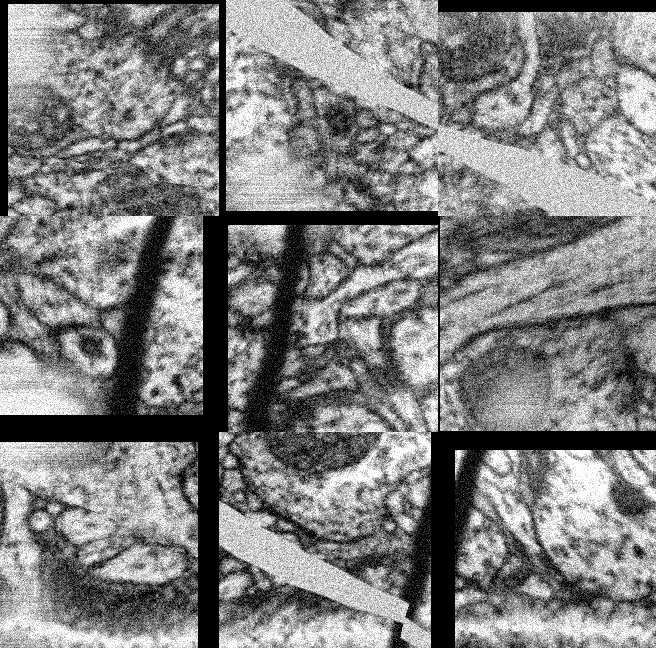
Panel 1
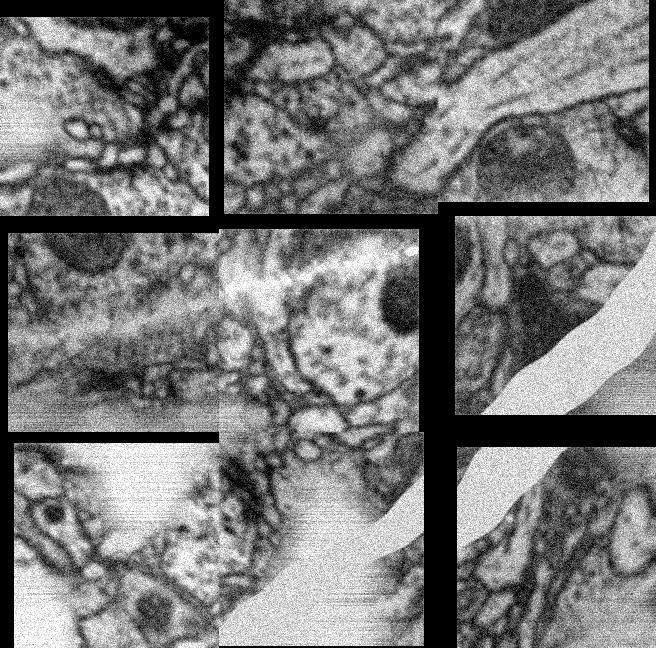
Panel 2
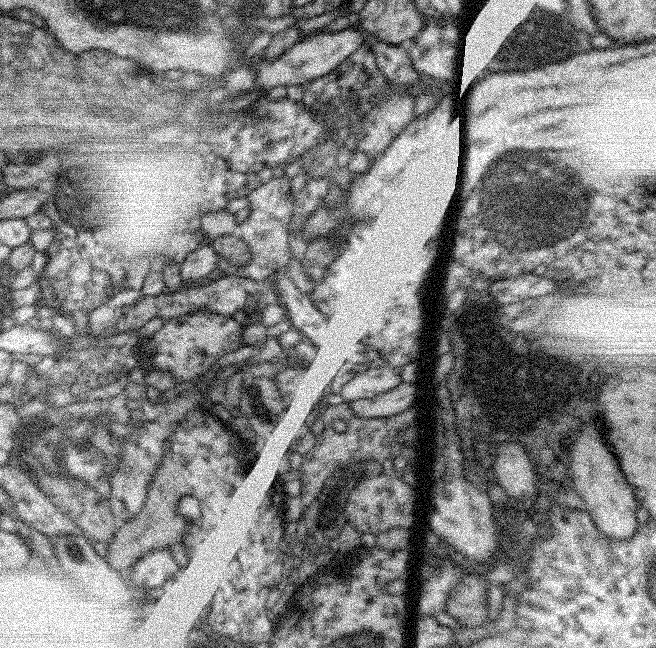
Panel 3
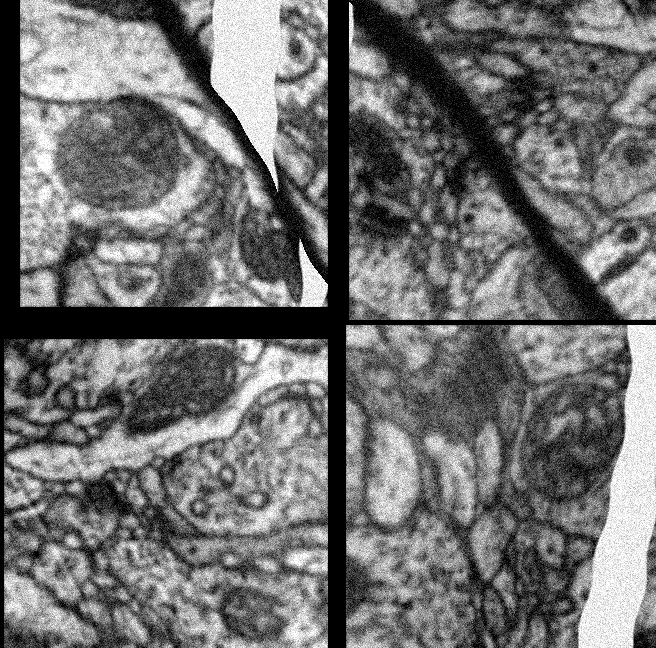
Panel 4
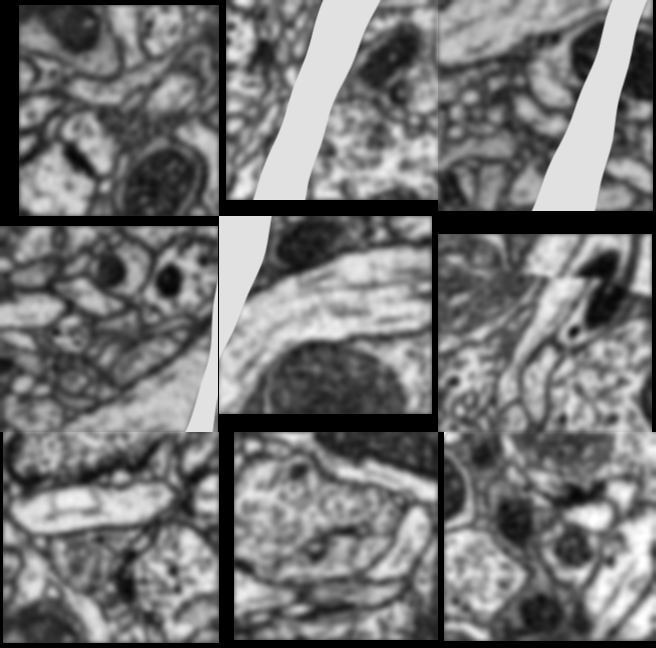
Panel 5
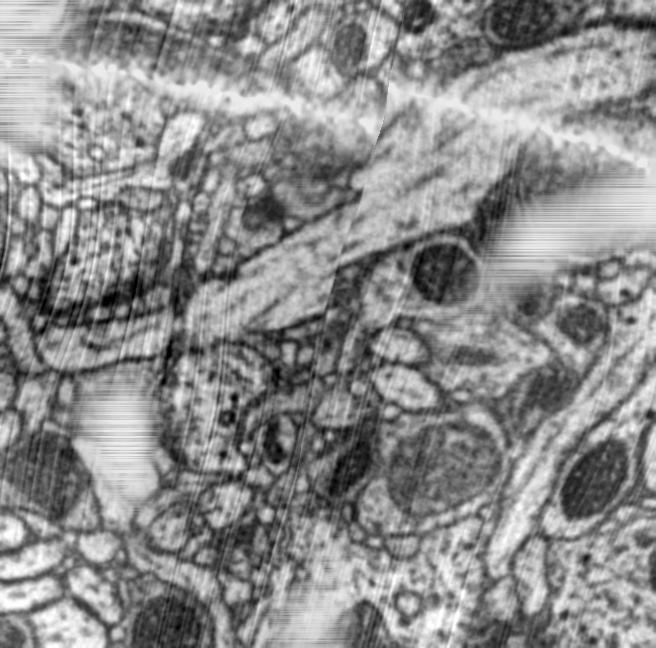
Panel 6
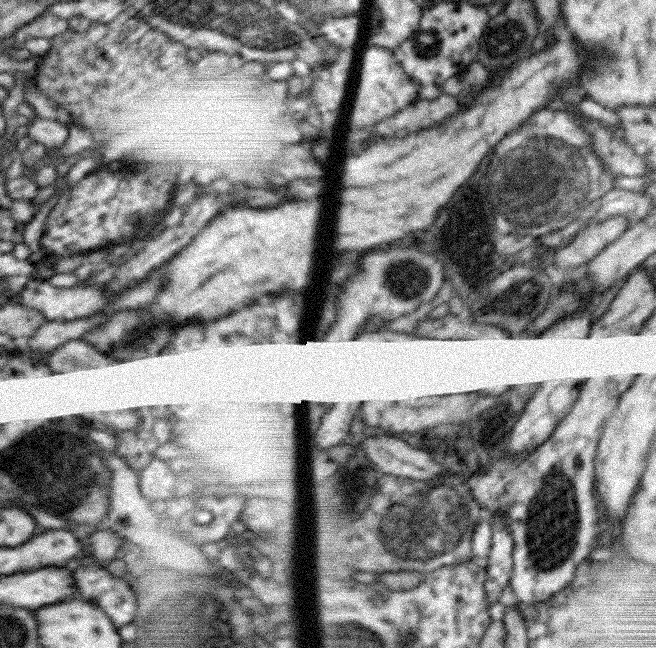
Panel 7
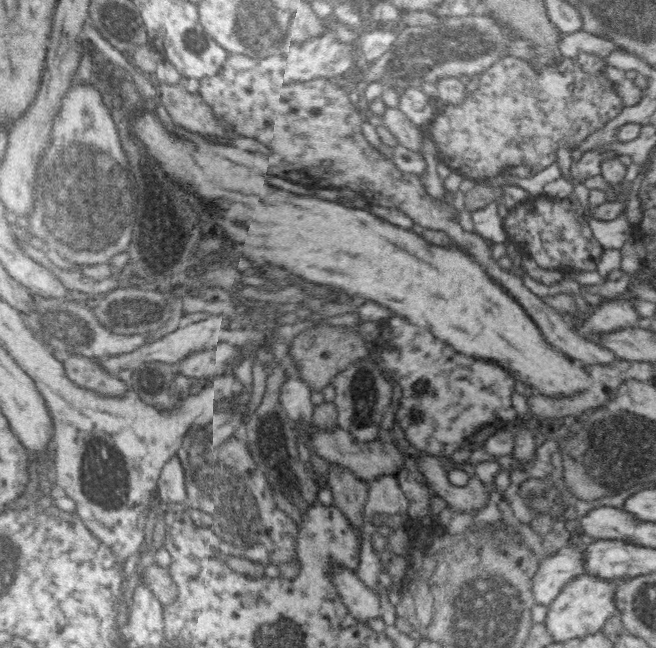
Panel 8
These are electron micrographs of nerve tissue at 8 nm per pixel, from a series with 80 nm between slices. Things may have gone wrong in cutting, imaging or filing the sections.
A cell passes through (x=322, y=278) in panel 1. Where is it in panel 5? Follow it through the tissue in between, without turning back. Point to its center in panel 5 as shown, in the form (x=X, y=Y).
(x=124, y=271)

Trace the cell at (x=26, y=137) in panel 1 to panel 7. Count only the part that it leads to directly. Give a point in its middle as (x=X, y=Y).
(x=146, y=84)

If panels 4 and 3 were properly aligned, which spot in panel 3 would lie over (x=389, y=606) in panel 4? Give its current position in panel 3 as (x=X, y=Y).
(x=629, y=611)

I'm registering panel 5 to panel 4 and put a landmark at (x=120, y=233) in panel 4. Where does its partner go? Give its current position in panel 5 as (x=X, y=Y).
(x=576, y=501)

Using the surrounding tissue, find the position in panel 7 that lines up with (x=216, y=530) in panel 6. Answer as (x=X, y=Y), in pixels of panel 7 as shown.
(x=249, y=537)

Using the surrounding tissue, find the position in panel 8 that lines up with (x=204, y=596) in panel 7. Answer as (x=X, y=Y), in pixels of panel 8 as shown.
(x=477, y=587)

